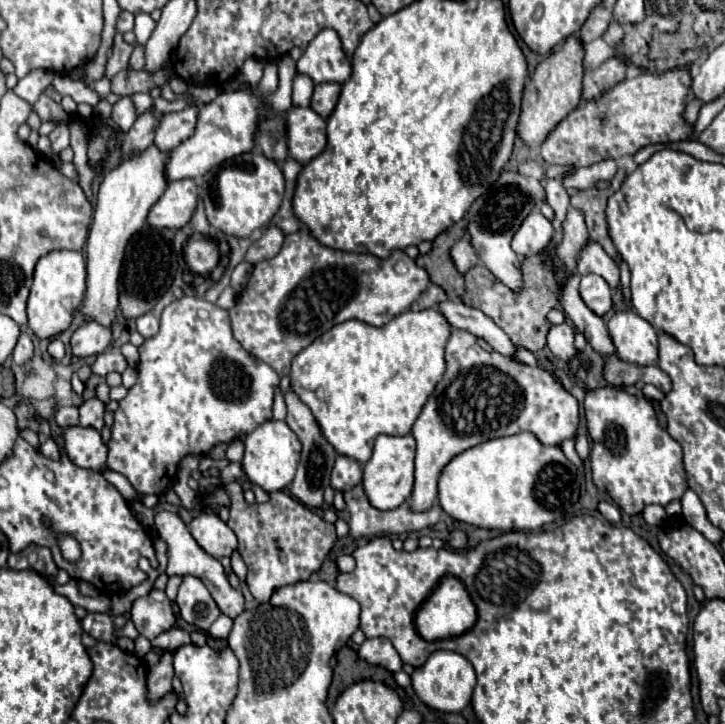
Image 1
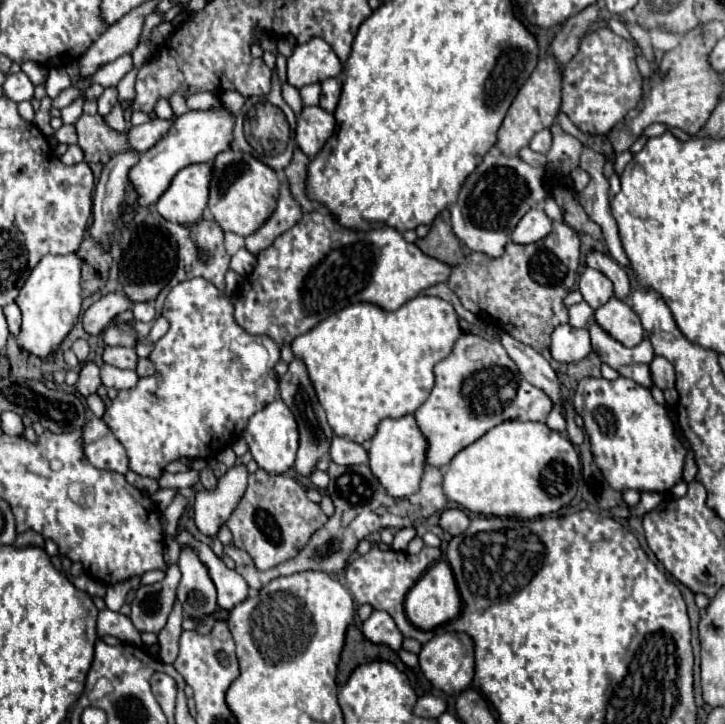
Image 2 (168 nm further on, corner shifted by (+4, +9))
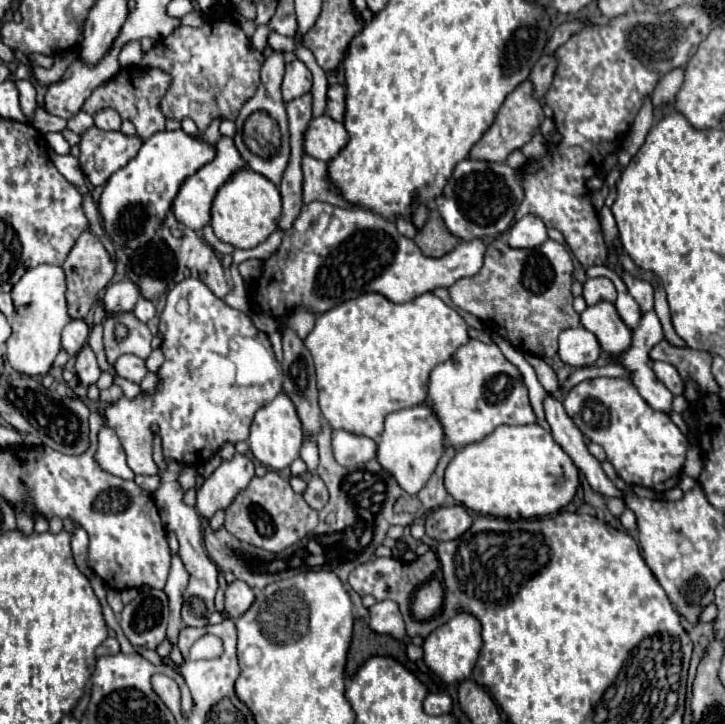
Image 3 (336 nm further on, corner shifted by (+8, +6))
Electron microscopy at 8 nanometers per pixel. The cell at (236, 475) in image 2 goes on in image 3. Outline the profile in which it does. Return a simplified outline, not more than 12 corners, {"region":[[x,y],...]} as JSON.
{"region":[[236,454],[206,478],[196,510],[210,520],[226,510],[254,476],[248,456]]}

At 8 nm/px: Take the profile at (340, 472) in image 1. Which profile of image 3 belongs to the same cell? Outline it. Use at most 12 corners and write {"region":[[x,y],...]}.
{"region":[[338,430],[332,450],[340,466],[374,458],[376,442]]}

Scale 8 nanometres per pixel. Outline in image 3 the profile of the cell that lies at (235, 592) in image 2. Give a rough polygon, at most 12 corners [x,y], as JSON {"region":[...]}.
{"region":[[246,582],[226,586],[224,610],[232,620],[254,602]]}

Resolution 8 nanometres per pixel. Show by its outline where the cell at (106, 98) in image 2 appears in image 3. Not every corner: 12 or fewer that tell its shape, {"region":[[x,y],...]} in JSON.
{"region":[[98,110],[94,124],[102,130],[120,130],[116,110]]}

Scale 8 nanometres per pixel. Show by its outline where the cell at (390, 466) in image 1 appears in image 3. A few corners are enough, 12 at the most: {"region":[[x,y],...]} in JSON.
{"region":[[422,404],[386,416],[378,464],[418,494],[444,452]]}

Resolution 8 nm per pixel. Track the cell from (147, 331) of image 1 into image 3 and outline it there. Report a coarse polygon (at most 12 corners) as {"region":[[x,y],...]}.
{"region":[[140,298],[134,316],[142,322],[154,318],[156,308],[150,300]]}

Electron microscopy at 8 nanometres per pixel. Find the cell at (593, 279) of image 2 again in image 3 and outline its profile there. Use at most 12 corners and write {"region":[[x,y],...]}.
{"region":[[588,278],[582,296],[588,306],[614,302],[616,288],[608,278]]}

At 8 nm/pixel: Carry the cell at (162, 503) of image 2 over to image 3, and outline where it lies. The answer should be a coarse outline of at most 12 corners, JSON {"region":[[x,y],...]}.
{"region":[[186,466],[179,477],[184,492],[195,487],[196,468]]}

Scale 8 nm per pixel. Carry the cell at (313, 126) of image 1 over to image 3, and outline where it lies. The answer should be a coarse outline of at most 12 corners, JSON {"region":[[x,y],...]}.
{"region":[[322,114],[306,128],[304,152],[328,162],[346,146],[344,124]]}

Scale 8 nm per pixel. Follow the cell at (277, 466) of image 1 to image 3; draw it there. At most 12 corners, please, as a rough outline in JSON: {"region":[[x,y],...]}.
{"region":[[286,394],[256,412],[248,442],[272,470],[300,456],[302,426]]}

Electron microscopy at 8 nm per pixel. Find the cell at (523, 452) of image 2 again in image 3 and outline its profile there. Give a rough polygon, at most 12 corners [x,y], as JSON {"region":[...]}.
{"region":[[540,424],[498,426],[444,472],[478,514],[556,514],[580,472]]}

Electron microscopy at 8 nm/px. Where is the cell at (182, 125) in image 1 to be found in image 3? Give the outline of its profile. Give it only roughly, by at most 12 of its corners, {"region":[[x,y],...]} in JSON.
{"region":[[92,126],[80,134],[82,172],[100,186],[138,154],[142,138]]}

